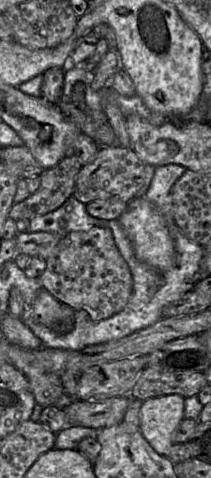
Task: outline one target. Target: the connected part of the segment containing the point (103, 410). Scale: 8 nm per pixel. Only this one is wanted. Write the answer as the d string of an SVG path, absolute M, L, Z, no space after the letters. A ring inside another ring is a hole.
M130 396L112 397L98 402L71 399L64 410L69 425L100 430L122 422L131 399Z

